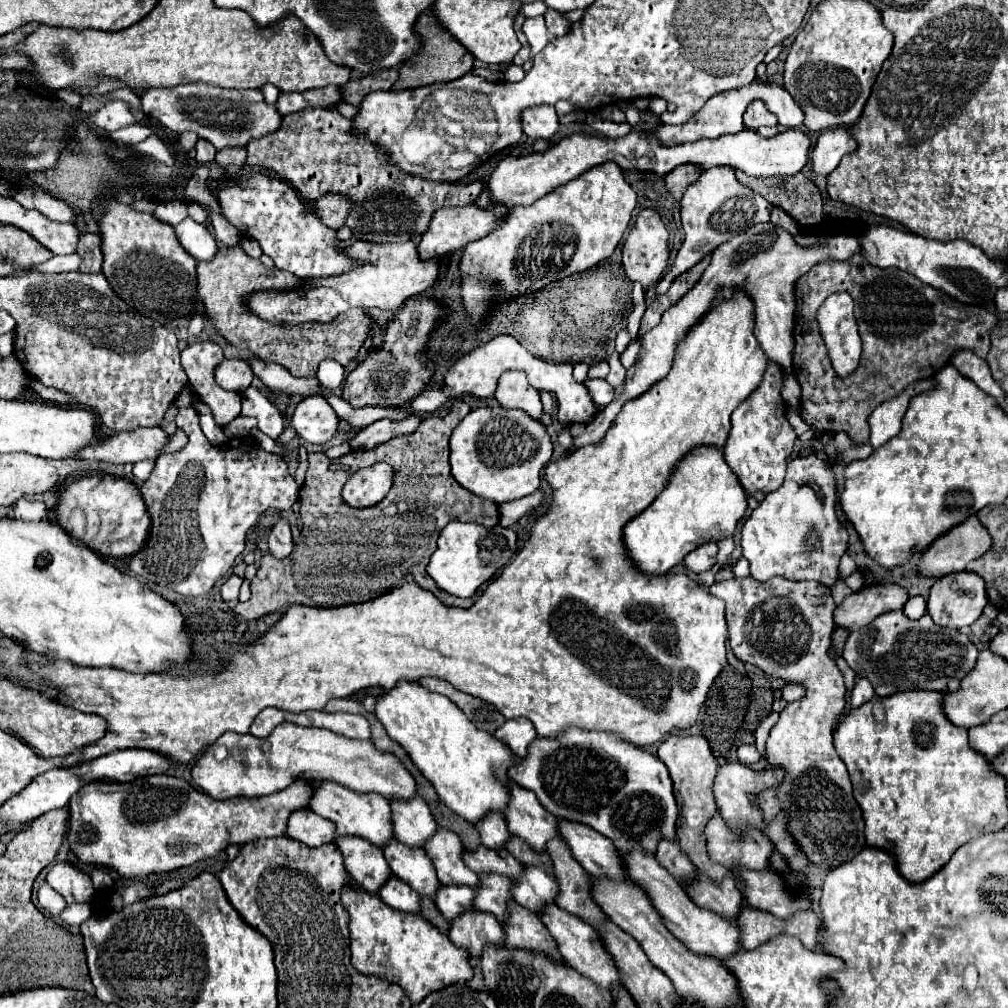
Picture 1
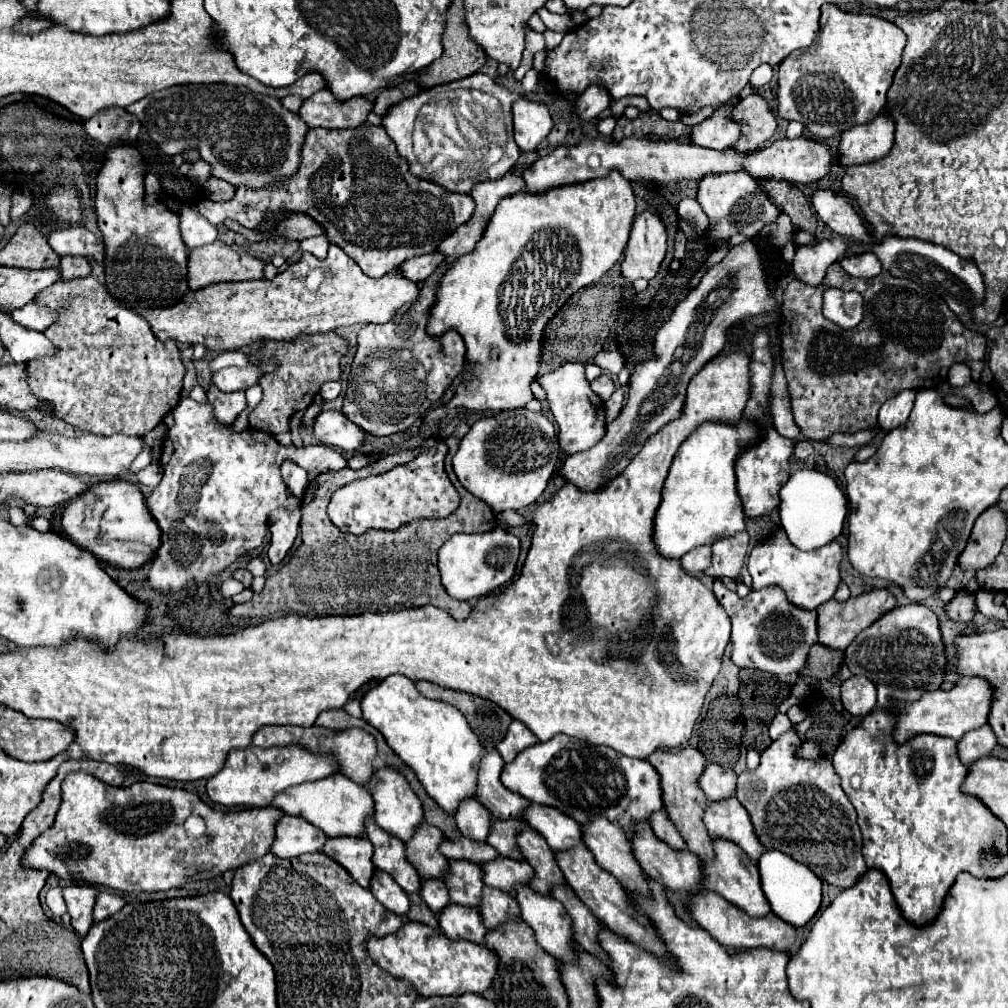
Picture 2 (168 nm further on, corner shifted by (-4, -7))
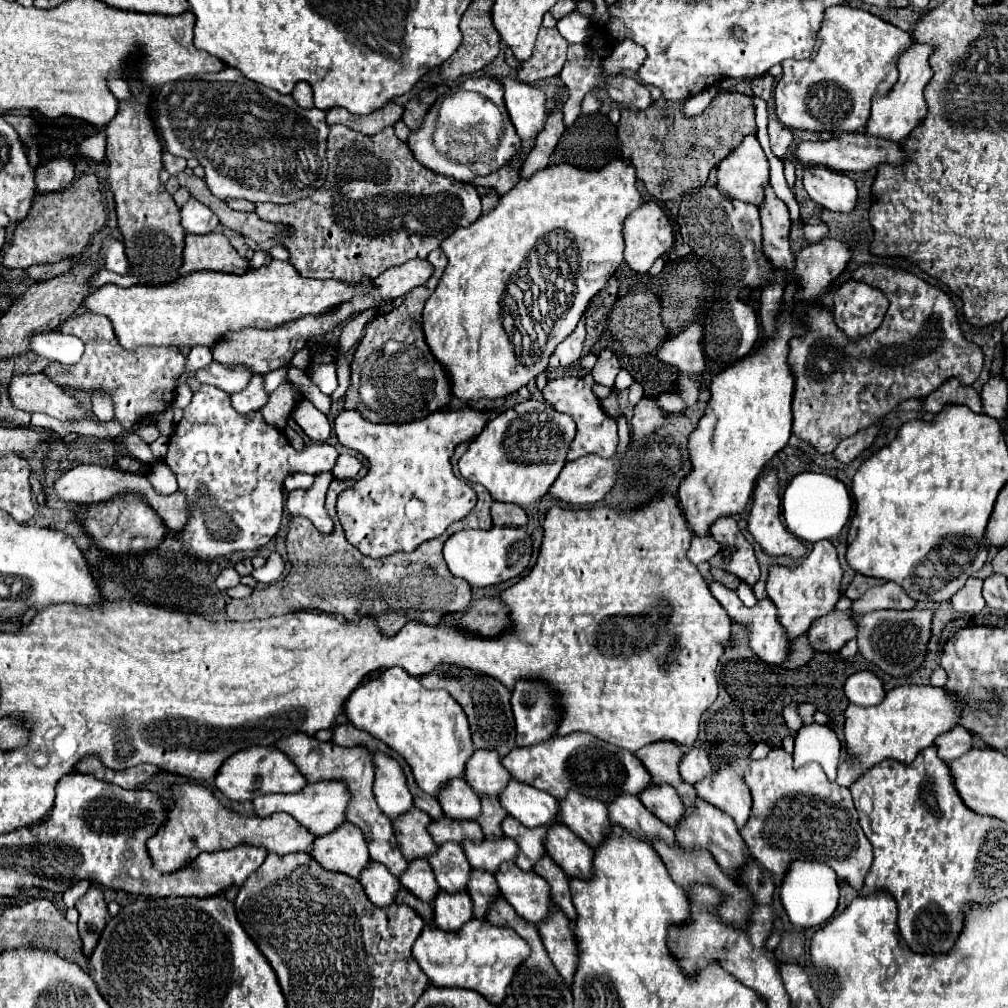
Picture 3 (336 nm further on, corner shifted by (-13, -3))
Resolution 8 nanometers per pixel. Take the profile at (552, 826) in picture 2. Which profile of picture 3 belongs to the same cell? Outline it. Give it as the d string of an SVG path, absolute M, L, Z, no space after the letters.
M514 778L506 784L506 790L498 796L502 808L522 822L524 826L552 826L558 820L560 808L558 800L550 794L544 794L542 790L526 784L518 784Z

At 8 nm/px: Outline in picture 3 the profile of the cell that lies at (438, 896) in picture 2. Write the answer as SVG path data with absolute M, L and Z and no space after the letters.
M418 858L418 862L408 862L406 872L402 872L398 880L408 892L412 892L424 902L432 902L440 890L426 858Z

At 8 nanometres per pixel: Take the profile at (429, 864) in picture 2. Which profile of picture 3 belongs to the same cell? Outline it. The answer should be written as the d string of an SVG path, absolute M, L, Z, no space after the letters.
M420 808L408 810L402 818L394 818L394 834L398 838L398 848L402 850L406 860L412 858L426 858L436 852L436 844L428 834L430 816L424 814Z

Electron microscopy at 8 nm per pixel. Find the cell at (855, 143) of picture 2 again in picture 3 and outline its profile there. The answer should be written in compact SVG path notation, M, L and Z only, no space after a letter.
M912 42L912 46L900 56L898 60L898 70L900 70L900 78L898 82L892 86L892 90L888 94L876 94L872 98L872 114L870 120L866 124L866 134L870 136L878 136L878 138L890 138L894 142L900 142L904 138L908 138L908 134L922 124L922 118L926 118L926 102L924 102L924 86L928 84L928 80L932 78L932 68L930 68L930 54L932 54L932 46L930 44L918 44Z

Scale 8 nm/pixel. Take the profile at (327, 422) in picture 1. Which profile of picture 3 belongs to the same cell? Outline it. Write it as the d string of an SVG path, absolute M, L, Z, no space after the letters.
M460 408L452 412L438 410L422 420L404 422L404 424L392 424L392 422L374 424L364 420L356 410L342 410L336 418L336 428L334 428L340 444L358 450L372 464L368 468L368 476L364 476L352 488L344 490L338 496L338 506L336 506L338 518L344 526L348 542L356 546L364 556L384 558L396 552L416 550L422 542L428 542L444 534L444 530L452 522L468 516L476 504L476 492L464 480L454 476L450 456L454 454L454 448L458 444L476 438L484 430L486 422L488 422L488 414L474 408Z

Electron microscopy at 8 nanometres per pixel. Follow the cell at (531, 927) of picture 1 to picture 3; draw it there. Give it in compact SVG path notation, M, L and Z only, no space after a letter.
M474 870L470 872L470 886L466 888L470 898L472 898L472 910L474 910L474 918L484 920L486 910L490 900L494 900L498 896L498 884L494 882L494 876L486 870Z

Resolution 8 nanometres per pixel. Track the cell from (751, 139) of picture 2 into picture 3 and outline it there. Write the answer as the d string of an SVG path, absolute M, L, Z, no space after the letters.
M738 92L714 96L698 116L686 116L680 104L650 106L648 110L624 108L618 122L622 158L630 160L638 178L656 200L676 200L688 190L702 188L712 168L734 150L744 136L756 134L752 98Z

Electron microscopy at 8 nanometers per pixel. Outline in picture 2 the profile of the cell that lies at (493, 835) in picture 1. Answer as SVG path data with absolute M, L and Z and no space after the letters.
M475 798L463 800L459 804L455 820L457 820L457 826L459 826L459 830L463 832L465 838L471 838L471 840L477 840L477 842L487 842L493 816Z

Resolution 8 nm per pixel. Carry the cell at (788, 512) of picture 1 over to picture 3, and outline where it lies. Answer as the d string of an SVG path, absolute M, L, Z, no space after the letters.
M830 540L816 542L810 550L810 554L802 560L800 566L794 570L786 566L774 566L770 570L768 582L766 582L766 592L770 600L774 602L778 610L778 622L786 630L786 636L790 640L802 636L808 632L814 620L830 614L840 598L840 582L842 582L842 568L838 562L836 548L832 546Z

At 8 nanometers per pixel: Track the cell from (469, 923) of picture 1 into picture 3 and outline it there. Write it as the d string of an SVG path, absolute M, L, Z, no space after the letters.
M440 890L432 902L434 906L434 922L440 930L458 930L464 922L472 920L472 900L462 890L458 894L446 894Z

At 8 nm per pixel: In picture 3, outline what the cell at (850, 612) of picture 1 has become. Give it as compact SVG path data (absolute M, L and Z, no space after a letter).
M834 610L810 626L808 640L814 652L838 652L850 638L856 636L856 624L850 618L850 612L852 610Z

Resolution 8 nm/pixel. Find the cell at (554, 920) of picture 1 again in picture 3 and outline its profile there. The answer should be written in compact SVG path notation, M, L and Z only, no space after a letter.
M504 862L502 868L494 872L494 878L498 882L498 888L502 890L502 898L528 922L540 924L546 918L548 906L550 906L550 886L544 878L540 878L536 872L524 872L514 862Z

